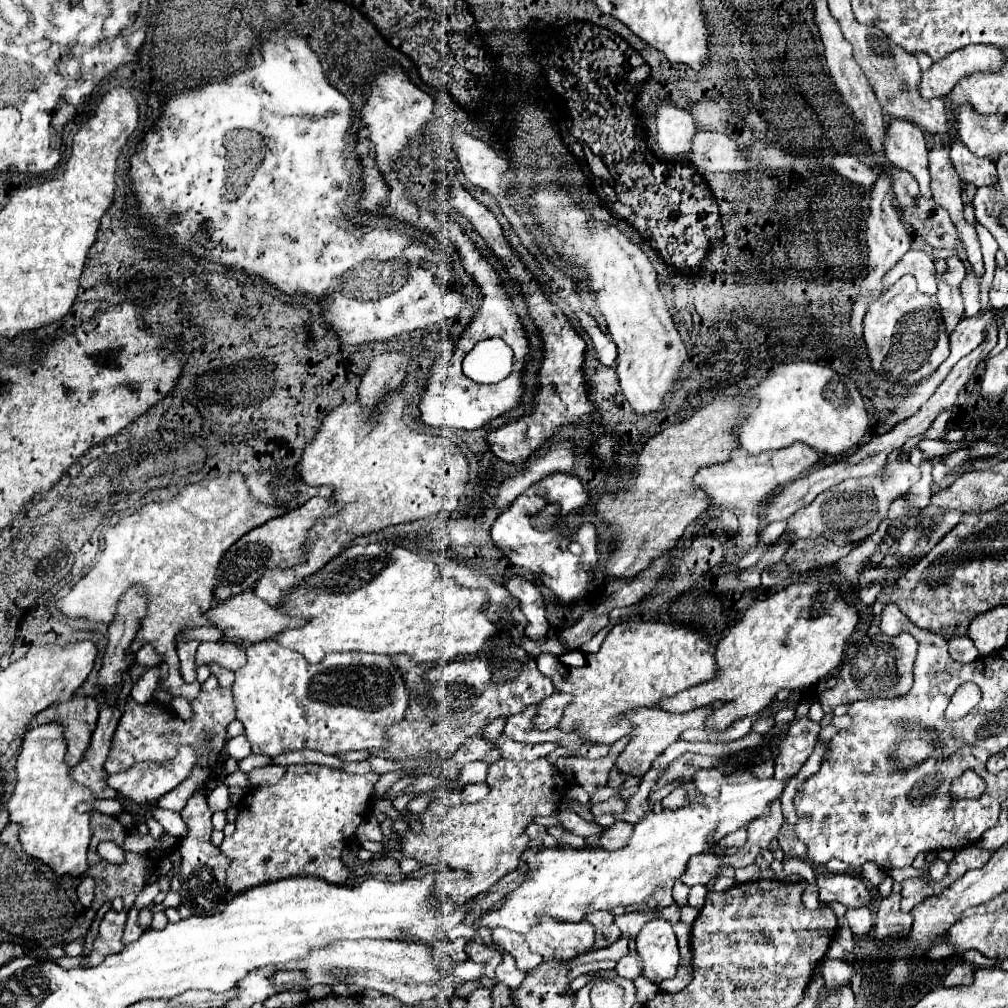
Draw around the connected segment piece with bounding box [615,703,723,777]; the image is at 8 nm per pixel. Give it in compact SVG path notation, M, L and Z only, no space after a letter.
M713 703L711 707L701 707L701 709L693 709L693 711L687 711L687 713L669 713L669 711L663 711L659 707L651 707L651 709L637 709L637 711L631 711L629 713L629 719L633 721L635 725L635 731L631 735L631 743L625 747L625 751L617 757L615 765L619 771L623 773L629 773L629 775L639 775L643 777L651 763L671 745L679 739L679 735L687 729L707 729L707 719L713 715L715 709L719 709L723 703Z

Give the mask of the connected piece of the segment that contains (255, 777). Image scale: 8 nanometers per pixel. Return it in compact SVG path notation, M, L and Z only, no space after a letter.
M280 765L256 768L248 774L249 780L253 787L272 785L281 779L283 773L285 773L285 769L286 766Z

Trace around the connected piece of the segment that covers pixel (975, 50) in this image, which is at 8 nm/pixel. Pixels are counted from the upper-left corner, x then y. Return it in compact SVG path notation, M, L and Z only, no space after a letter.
M969 45L965 49L959 49L951 55L947 55L943 61L937 61L931 65L929 71L921 73L921 95L925 99L933 99L933 97L945 97L953 91L953 87L967 75L973 73L997 73L1001 71L1001 67L1005 65L1005 53L1001 51L1001 47L995 45Z

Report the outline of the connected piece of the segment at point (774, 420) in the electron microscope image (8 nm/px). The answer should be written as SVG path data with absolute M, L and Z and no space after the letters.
M811 361L779 365L751 391L751 395L759 399L759 407L737 427L741 447L747 449L749 455L803 441L815 447L815 451L833 457L861 445L869 433L863 395L849 377L839 375L831 367L821 367Z

